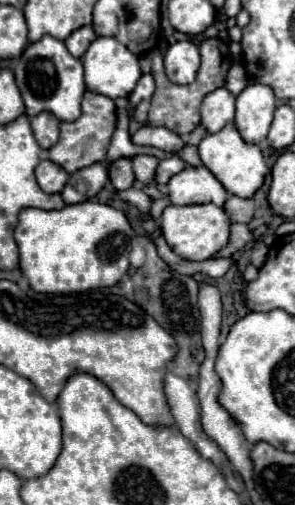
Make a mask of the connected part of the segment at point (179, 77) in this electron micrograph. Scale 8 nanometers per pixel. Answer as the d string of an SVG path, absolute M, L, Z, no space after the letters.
M184 39L168 47L164 55L164 71L172 83L178 85L192 83L196 79L198 67L200 67L200 53L192 41Z

